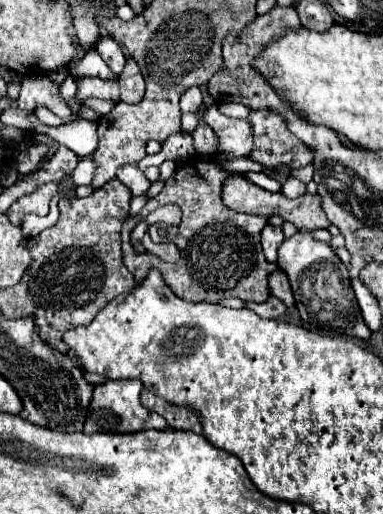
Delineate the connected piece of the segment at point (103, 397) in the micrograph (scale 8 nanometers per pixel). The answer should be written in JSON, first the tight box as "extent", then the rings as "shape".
{"extent":[84,379,168,433],"shape":[[[118,379],[118,381],[106,381],[102,385],[96,385],[94,399],[90,403],[90,413],[84,423],[84,433],[136,433],[144,429],[166,429],[168,423],[164,417],[160,417],[154,411],[148,411],[140,403],[140,391],[142,381],[138,379]]]}

